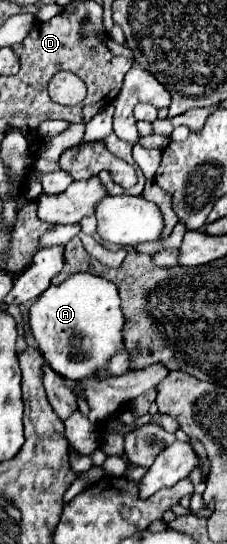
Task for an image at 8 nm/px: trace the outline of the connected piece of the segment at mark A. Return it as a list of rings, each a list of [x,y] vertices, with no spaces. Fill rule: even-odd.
[[[73,274],[59,286],[51,284],[29,310],[29,326],[45,362],[67,380],[89,378],[97,368],[103,368],[109,362],[113,352],[117,352],[117,348],[121,348],[123,344],[121,324],[123,324],[123,314],[121,314],[121,300],[119,300],[117,286],[95,274]],[[77,336],[79,336],[79,350],[83,350],[81,358],[75,358],[71,354],[71,346],[75,344]]]

